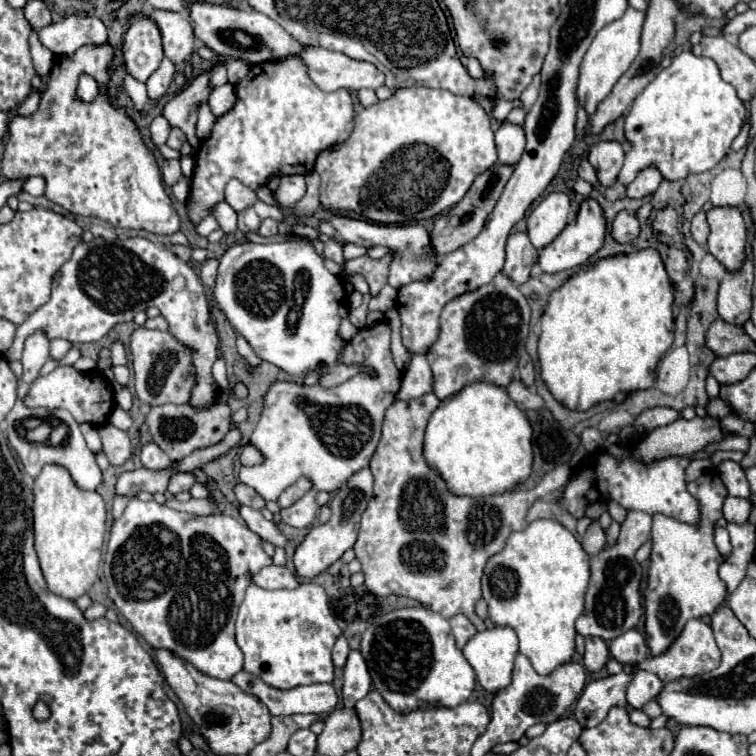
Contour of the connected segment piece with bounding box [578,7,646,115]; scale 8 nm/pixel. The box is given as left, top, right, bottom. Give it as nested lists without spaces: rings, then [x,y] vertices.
[[[628,7],[624,17],[606,25],[602,31],[598,31],[596,39],[592,41],[592,45],[580,65],[580,81],[578,81],[578,101],[580,101],[580,105],[586,107],[588,115],[592,115],[596,111],[598,103],[612,91],[614,83],[636,59],[638,49],[640,49],[640,33],[642,33],[644,19],[646,19],[644,11]]]

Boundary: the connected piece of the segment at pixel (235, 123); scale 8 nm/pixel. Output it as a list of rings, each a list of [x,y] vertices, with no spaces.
[[[294,55],[294,57],[286,57],[284,61],[264,61],[264,63],[260,63],[260,65],[252,65],[250,73],[248,73],[242,81],[236,83],[236,105],[234,105],[226,115],[218,117],[216,123],[214,123],[214,127],[212,127],[212,131],[210,131],[210,135],[208,135],[204,141],[200,141],[200,149],[198,149],[198,153],[196,153],[196,159],[194,159],[194,161],[196,161],[196,169],[194,169],[192,179],[190,179],[190,195],[188,195],[188,201],[186,201],[186,209],[188,209],[190,221],[192,221],[194,225],[198,225],[204,217],[212,215],[214,205],[218,205],[220,201],[224,201],[224,187],[226,187],[226,183],[228,183],[230,179],[234,179],[234,177],[240,179],[240,181],[242,181],[244,185],[248,185],[250,189],[258,189],[258,187],[262,187],[264,183],[268,183],[270,177],[294,175],[294,173],[298,173],[298,175],[308,175],[308,173],[312,173],[314,161],[316,161],[318,153],[328,151],[328,149],[334,149],[336,145],[342,145],[342,143],[350,137],[352,125],[354,125],[354,101],[352,101],[352,93],[350,93],[348,89],[336,89],[336,91],[326,93],[326,91],[322,91],[320,87],[316,87],[314,81],[308,77],[308,69],[306,69],[306,65],[304,65],[304,61],[302,61],[300,57]]]

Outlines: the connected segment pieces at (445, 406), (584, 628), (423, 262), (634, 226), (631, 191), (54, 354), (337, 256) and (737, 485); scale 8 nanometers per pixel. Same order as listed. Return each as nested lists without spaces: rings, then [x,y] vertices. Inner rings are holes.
[[[476,381],[466,385],[454,397],[444,399],[432,413],[424,437],[424,457],[428,465],[446,481],[450,493],[468,497],[488,497],[496,493],[506,493],[530,477],[532,427],[526,415],[516,407],[516,403],[508,397],[502,387]]]
[[[628,511],[616,545],[600,551],[598,555],[590,559],[592,577],[590,577],[590,585],[586,593],[586,609],[582,617],[576,621],[576,631],[580,635],[612,641],[620,633],[626,633],[628,629],[636,627],[642,615],[642,599],[638,591],[642,569],[636,563],[634,553],[648,539],[650,527],[652,527],[652,515],[644,511]]]
[[[332,217],[332,227],[336,229],[338,237],[344,239],[344,243],[354,243],[360,247],[388,247],[390,253],[394,255],[394,273],[390,273],[388,283],[392,287],[402,287],[412,281],[426,281],[432,279],[432,273],[436,271],[438,259],[436,259],[436,249],[432,249],[430,241],[430,231],[422,225],[380,225],[380,223],[370,223],[370,221],[358,221],[350,217]]]
[[[620,211],[610,227],[610,235],[616,243],[630,243],[638,237],[640,233],[640,223],[636,215],[630,215],[628,211]]]
[[[648,167],[648,169],[640,171],[638,177],[636,177],[628,187],[626,187],[628,197],[632,197],[632,199],[648,197],[648,195],[652,195],[652,193],[658,189],[660,181],[662,181],[662,175],[658,173],[658,169]]]
[[[52,339],[50,341],[50,357],[54,361],[60,361],[68,351],[70,351],[72,343],[70,341],[64,341],[64,339]]]
[[[338,241],[324,243],[324,257],[332,259],[334,263],[342,263],[342,245]]]
[[[724,461],[718,465],[718,473],[728,489],[730,497],[744,497],[750,499],[750,487],[746,481],[746,475],[742,471],[742,467],[734,461]]]

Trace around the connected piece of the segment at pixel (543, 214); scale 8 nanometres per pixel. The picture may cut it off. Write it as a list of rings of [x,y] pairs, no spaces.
[[[550,193],[528,215],[528,237],[536,249],[552,243],[568,225],[570,197],[566,193]]]

